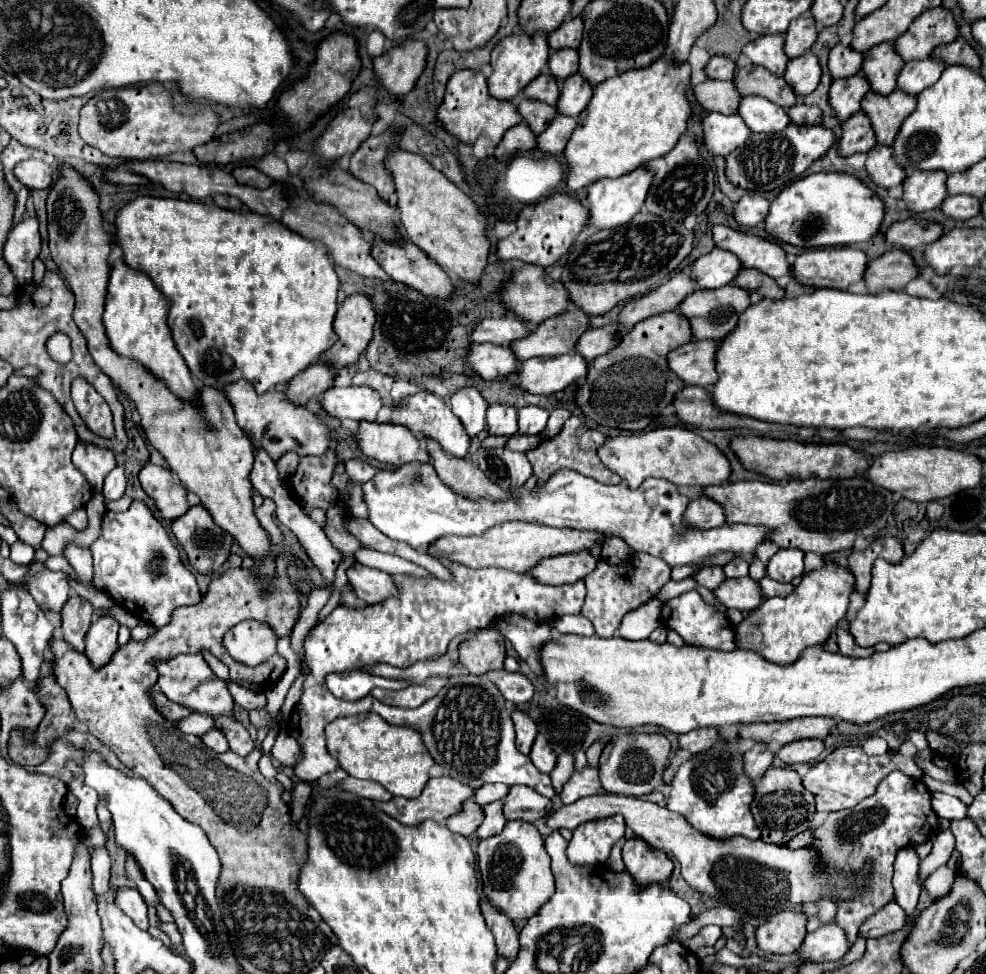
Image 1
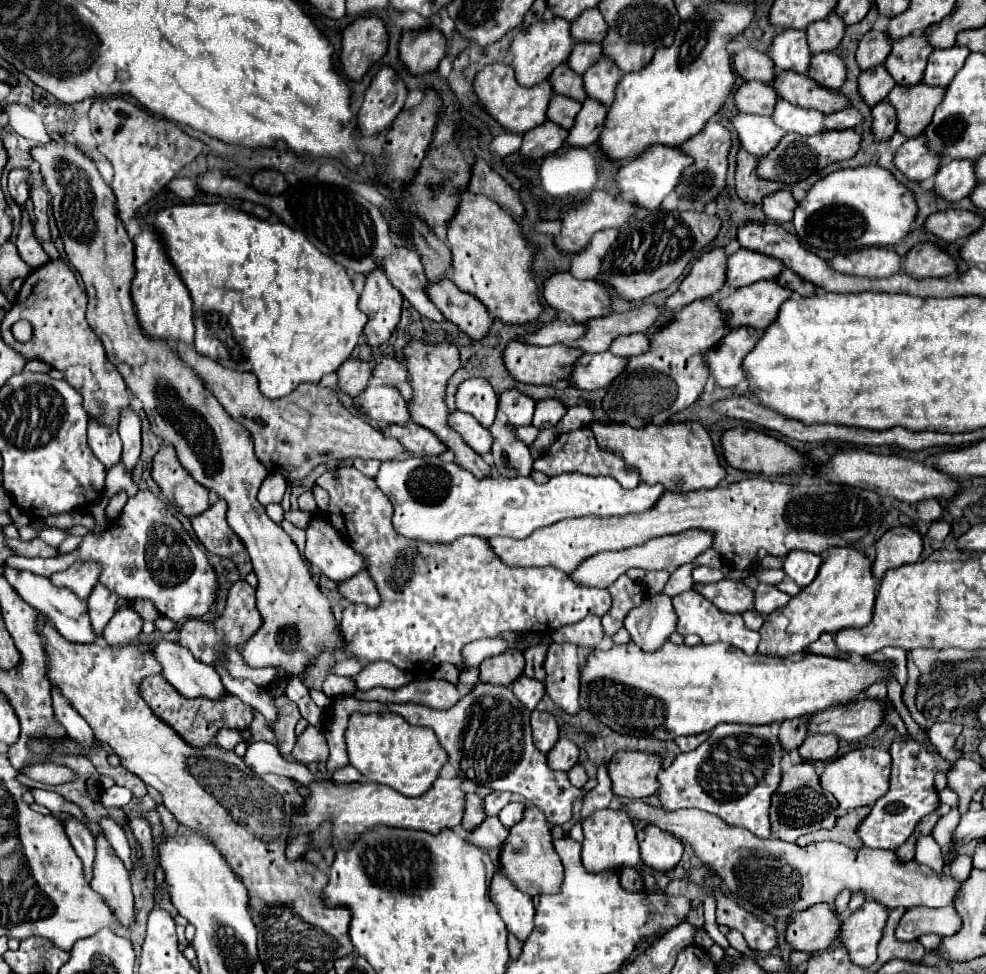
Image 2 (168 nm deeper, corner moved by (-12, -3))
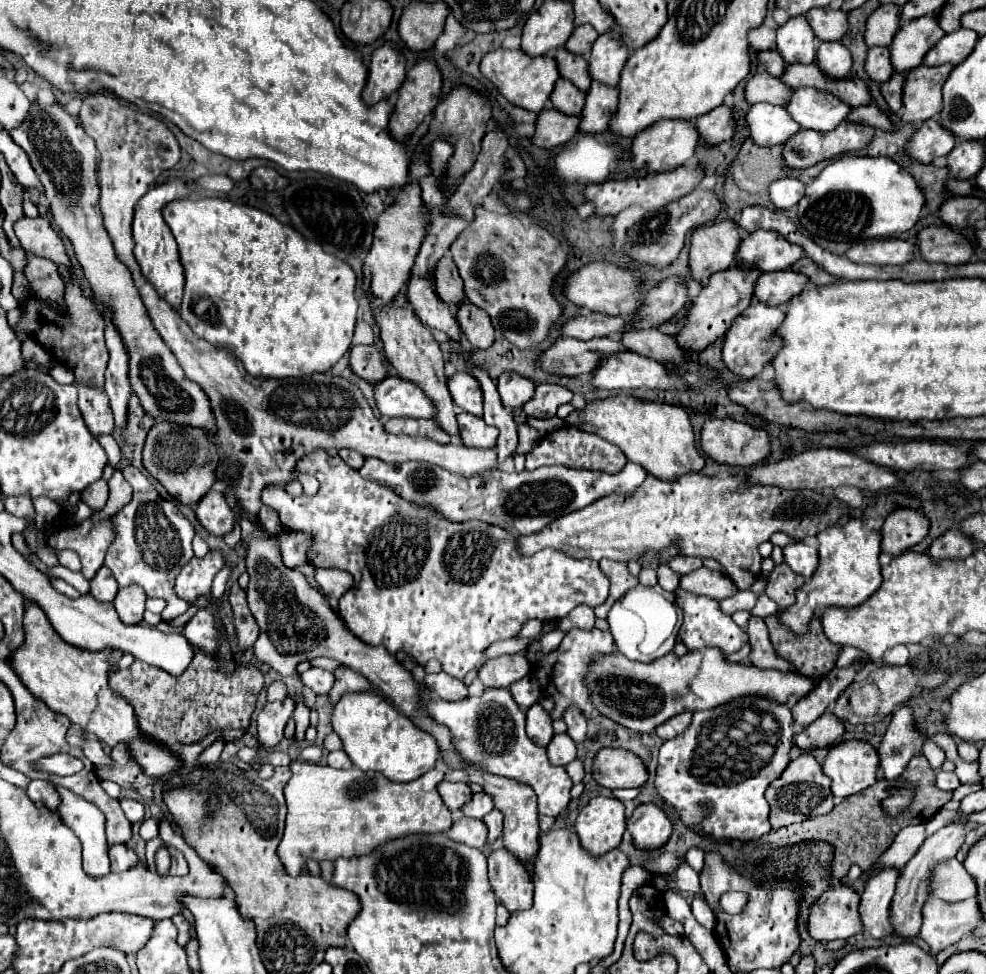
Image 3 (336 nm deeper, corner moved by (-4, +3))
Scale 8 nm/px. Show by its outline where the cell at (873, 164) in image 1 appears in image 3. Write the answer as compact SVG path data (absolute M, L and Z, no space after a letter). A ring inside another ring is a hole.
M928 119L914 131L912 139L906 141L904 153L916 163L932 163L936 157L944 157L956 145L956 137L948 133L944 127L936 123L936 119Z

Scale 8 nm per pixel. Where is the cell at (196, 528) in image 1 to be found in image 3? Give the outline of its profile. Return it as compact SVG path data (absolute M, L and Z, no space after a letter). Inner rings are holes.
M210 491L196 509L196 519L200 521L200 525L216 537L222 537L226 533L232 531L234 523L236 523L236 515L234 511L228 507L224 493L220 491Z

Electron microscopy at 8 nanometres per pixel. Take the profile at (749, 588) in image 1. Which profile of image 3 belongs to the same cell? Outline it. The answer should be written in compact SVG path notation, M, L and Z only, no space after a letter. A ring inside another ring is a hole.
M706 567L680 577L680 587L690 593L696 593L696 595L708 595L716 601L728 599L738 591L736 583L728 575L710 571Z

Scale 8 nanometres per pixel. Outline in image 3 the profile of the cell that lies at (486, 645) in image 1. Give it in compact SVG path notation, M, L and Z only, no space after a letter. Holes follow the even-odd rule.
M524 653L488 659L478 669L478 677L486 687L510 687L514 681L522 679L528 673L530 673L530 663L526 661Z

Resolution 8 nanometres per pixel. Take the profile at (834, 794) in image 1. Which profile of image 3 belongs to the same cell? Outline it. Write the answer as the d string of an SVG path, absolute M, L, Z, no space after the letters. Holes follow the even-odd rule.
M842 741L838 745L834 745L828 755L826 761L822 763L822 771L824 775L828 775L832 779L832 793L834 797L850 797L860 793L862 789L868 789L870 785L876 783L876 771L878 771L878 751L868 743L868 741Z

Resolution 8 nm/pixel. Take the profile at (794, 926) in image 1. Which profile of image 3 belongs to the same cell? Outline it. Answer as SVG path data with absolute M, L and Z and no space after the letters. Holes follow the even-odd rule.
M844 883L832 885L812 905L806 931L816 941L848 939L860 931L858 919L860 895Z

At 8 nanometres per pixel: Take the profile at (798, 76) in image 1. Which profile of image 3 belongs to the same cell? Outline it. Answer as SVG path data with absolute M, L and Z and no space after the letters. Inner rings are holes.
M820 43L816 53L816 65L826 77L846 77L852 67L850 51L840 43Z

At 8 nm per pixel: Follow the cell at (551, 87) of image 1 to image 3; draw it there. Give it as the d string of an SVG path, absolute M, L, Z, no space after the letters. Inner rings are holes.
M558 49L556 51L556 65L560 71L560 77L572 81L580 91L588 91L590 89L590 77L588 77L588 63L584 57L576 57L572 53L568 53L566 49Z

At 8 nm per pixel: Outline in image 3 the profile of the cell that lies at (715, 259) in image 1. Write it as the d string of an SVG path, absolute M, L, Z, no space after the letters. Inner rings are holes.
M756 231L740 241L740 249L736 253L736 265L740 265L742 269L782 271L788 269L800 257L802 249L798 245L788 243L778 233Z

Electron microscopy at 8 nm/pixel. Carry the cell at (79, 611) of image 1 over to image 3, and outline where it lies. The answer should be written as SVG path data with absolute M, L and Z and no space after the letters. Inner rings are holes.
M102 567L94 579L90 581L90 595L96 599L96 601L102 601L102 603L110 603L114 601L118 593L118 583L116 579L112 577L110 569L108 567Z

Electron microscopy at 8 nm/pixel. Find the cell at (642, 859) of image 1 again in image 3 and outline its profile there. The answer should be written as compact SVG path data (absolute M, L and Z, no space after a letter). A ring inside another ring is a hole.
M638 805L628 821L628 831L632 835L632 843L640 851L656 851L662 849L672 833L672 823L666 813L656 805Z

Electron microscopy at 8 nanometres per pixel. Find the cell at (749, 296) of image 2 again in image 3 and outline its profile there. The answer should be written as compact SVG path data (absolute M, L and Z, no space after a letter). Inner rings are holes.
M792 269L762 273L754 285L754 297L770 307L786 307L788 301L798 295L806 283L808 279L800 273L794 273Z

